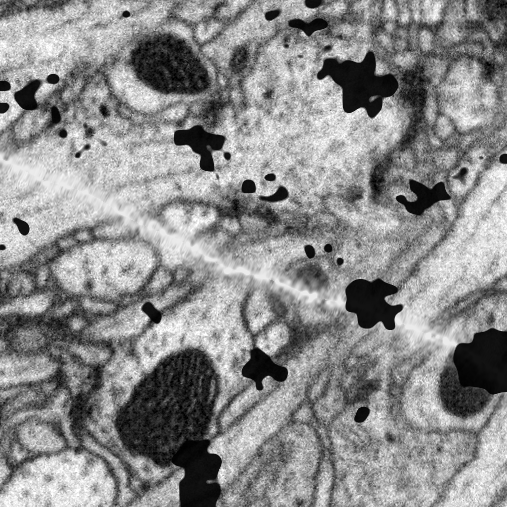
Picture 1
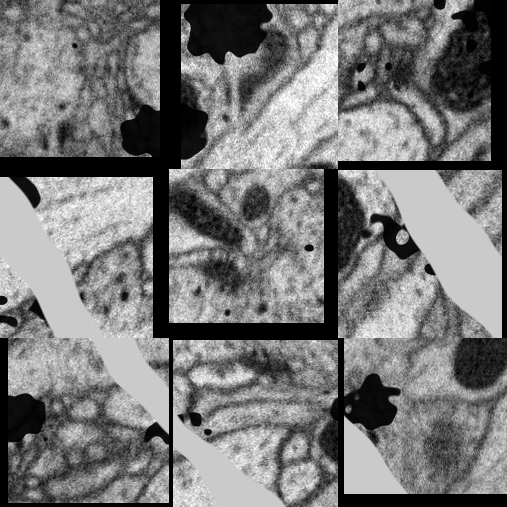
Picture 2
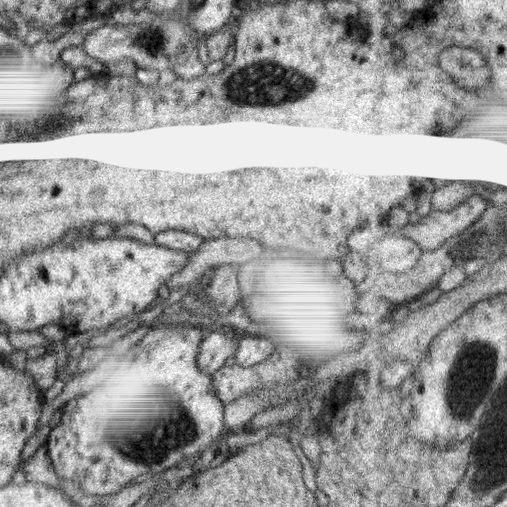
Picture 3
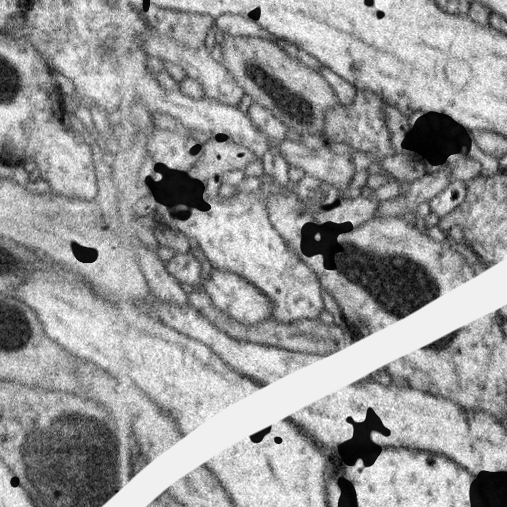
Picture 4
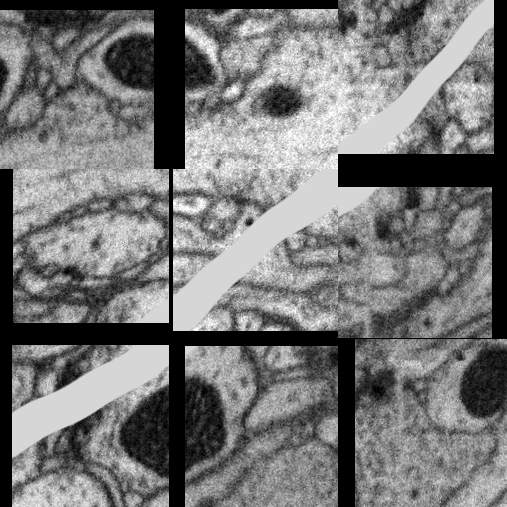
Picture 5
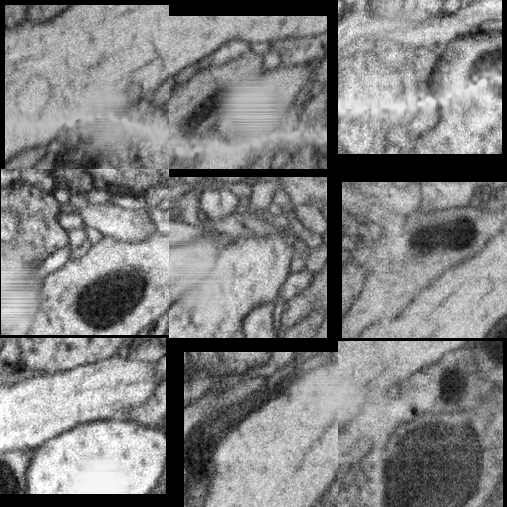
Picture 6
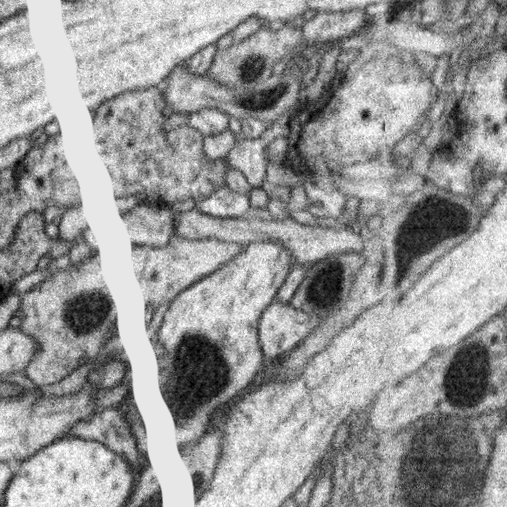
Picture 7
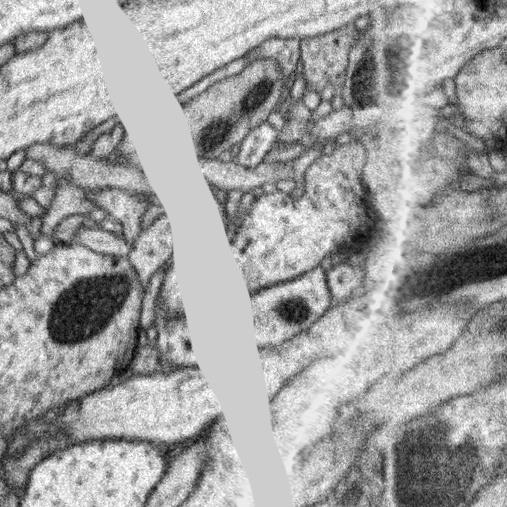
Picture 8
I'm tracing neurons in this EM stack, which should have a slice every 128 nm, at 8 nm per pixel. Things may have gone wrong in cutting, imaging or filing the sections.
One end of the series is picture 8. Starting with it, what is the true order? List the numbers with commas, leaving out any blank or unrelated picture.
8, 4, 6, 7, 2, 1, 5, 3

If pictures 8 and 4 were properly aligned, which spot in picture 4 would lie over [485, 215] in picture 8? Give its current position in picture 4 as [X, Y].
[35, 224]

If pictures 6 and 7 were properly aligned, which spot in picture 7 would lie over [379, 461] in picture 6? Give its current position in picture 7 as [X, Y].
[388, 456]

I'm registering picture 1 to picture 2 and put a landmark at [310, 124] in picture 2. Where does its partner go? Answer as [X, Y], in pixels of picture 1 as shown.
[446, 295]

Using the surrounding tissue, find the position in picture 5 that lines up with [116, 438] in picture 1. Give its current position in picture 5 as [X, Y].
[126, 450]

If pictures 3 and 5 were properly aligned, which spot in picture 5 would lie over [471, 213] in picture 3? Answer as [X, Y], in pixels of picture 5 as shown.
[470, 231]

